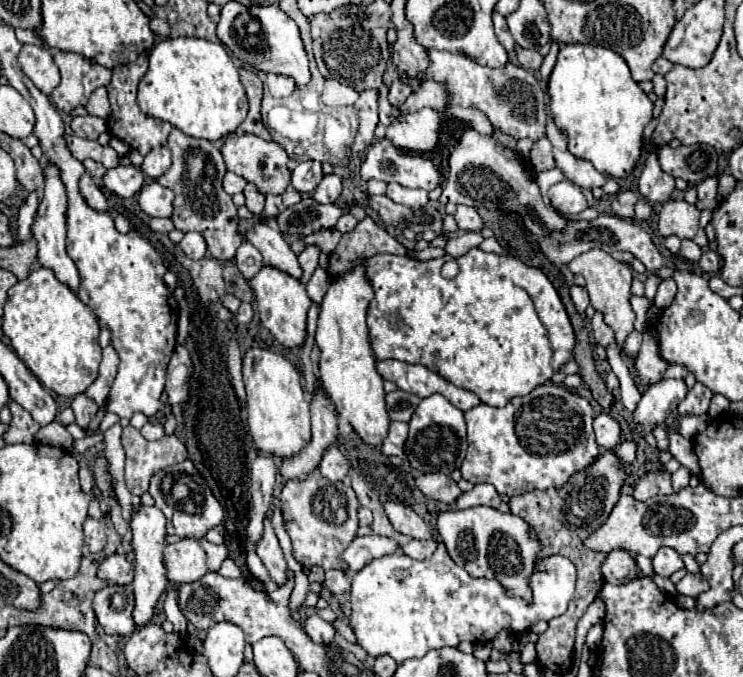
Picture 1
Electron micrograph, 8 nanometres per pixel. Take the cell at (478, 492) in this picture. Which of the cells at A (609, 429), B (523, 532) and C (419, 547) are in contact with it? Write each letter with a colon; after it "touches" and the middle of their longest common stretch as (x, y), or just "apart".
A: apart
B: touches (475, 506)
C: apart

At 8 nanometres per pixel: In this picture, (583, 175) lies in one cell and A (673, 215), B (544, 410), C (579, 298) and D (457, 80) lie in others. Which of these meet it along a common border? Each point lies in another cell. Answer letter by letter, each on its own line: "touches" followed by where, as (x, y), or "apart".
A: apart
B: apart
C: apart
D: touches (545, 123)

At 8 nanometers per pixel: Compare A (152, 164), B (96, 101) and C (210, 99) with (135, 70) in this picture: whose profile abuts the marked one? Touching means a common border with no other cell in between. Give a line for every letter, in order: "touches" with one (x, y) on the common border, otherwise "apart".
A: touches (154, 147)
B: touches (109, 102)
C: touches (137, 99)

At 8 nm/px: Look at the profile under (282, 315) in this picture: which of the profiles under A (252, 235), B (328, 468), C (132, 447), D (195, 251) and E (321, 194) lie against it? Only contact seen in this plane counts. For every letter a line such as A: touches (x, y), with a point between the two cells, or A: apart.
A: touches (281, 270)
B: apart
C: apart
D: apart
E: apart

